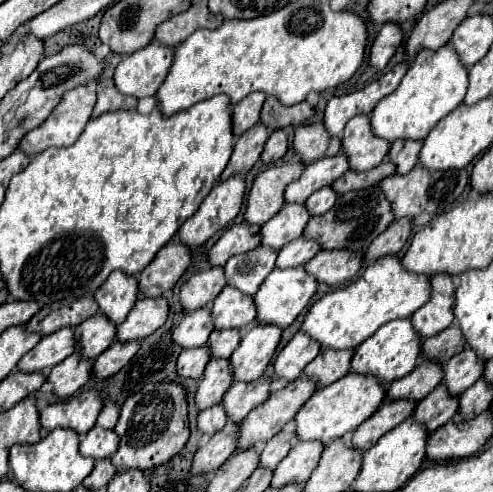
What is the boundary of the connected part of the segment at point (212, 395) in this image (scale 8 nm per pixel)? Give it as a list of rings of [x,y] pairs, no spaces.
[[[210,359],[194,395],[198,411],[218,405],[230,383],[232,383],[232,373],[228,367],[228,359]]]

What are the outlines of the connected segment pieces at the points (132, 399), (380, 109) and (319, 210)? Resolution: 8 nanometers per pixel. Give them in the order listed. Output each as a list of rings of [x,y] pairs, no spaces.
[[[150,383],[142,391],[130,395],[122,405],[120,419],[114,427],[120,437],[120,447],[112,455],[118,473],[140,469],[150,471],[170,461],[188,441],[188,407],[186,393],[178,383]]]
[[[448,45],[440,47],[438,51],[420,51],[414,65],[402,77],[400,87],[384,97],[370,113],[372,133],[386,141],[422,141],[442,117],[446,117],[462,103],[466,89],[468,69],[458,61],[456,53]]]
[[[324,187],[320,191],[316,191],[304,205],[308,209],[308,215],[314,217],[314,215],[322,215],[326,213],[336,201],[336,193],[332,191],[332,187]]]

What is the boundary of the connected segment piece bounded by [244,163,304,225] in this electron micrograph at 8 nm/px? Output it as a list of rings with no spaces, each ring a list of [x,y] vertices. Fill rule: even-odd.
[[[290,163],[262,171],[250,187],[248,203],[244,211],[244,223],[262,225],[268,219],[272,219],[284,205],[284,197],[282,197],[284,189],[300,177],[302,169],[304,165]]]

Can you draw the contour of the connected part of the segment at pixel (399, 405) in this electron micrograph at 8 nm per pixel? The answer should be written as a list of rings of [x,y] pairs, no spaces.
[[[408,399],[382,403],[378,407],[378,411],[354,431],[354,439],[352,439],[354,449],[358,449],[358,451],[370,449],[382,435],[386,435],[396,425],[406,421],[412,415],[414,407],[416,407],[416,403],[408,401]]]

